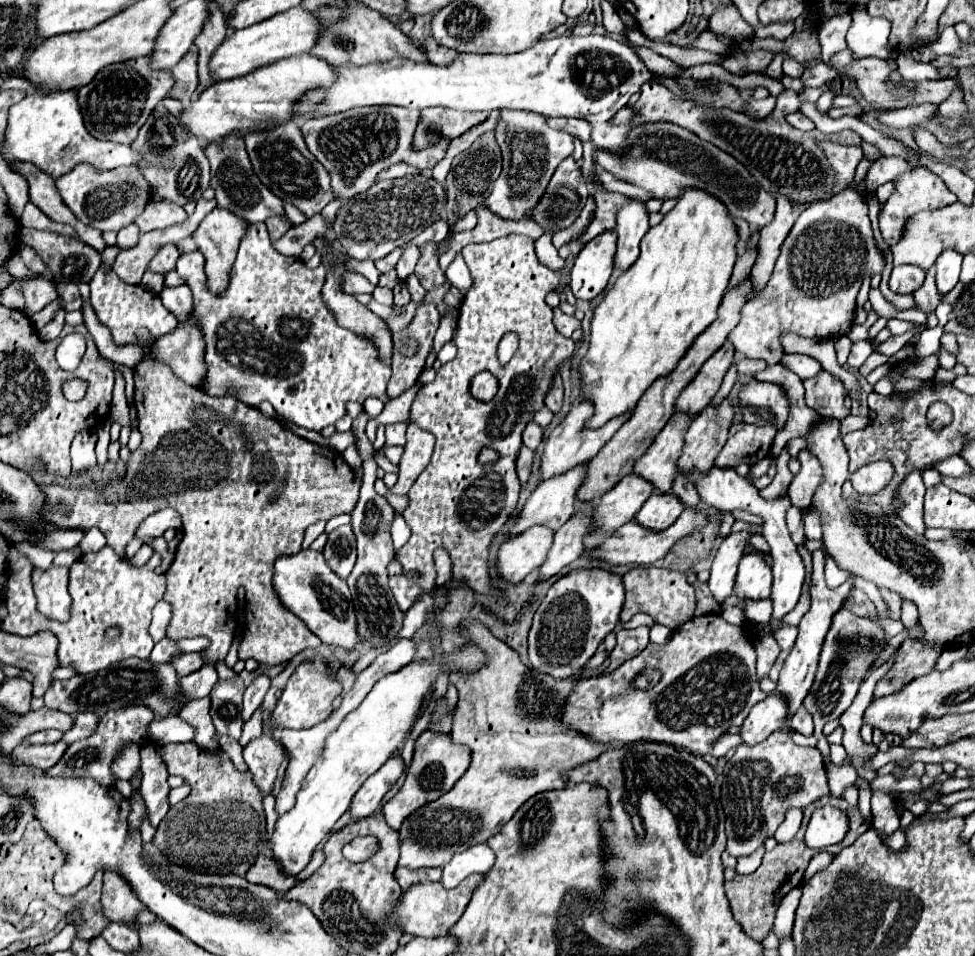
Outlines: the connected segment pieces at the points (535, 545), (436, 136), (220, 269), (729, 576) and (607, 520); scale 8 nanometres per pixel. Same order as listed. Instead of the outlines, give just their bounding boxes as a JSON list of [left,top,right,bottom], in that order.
[[497,525,555,583],[413,107,487,149],[193,207,247,295],[709,531,753,603],[595,473,653,531]]

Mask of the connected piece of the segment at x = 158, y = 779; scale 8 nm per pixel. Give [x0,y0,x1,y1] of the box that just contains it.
[139,743,169,827]

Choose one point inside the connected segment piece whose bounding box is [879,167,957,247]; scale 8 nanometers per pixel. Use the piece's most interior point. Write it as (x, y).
(920, 190)

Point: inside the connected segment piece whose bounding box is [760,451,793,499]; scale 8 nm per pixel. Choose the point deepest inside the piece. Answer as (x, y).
(780, 484)

